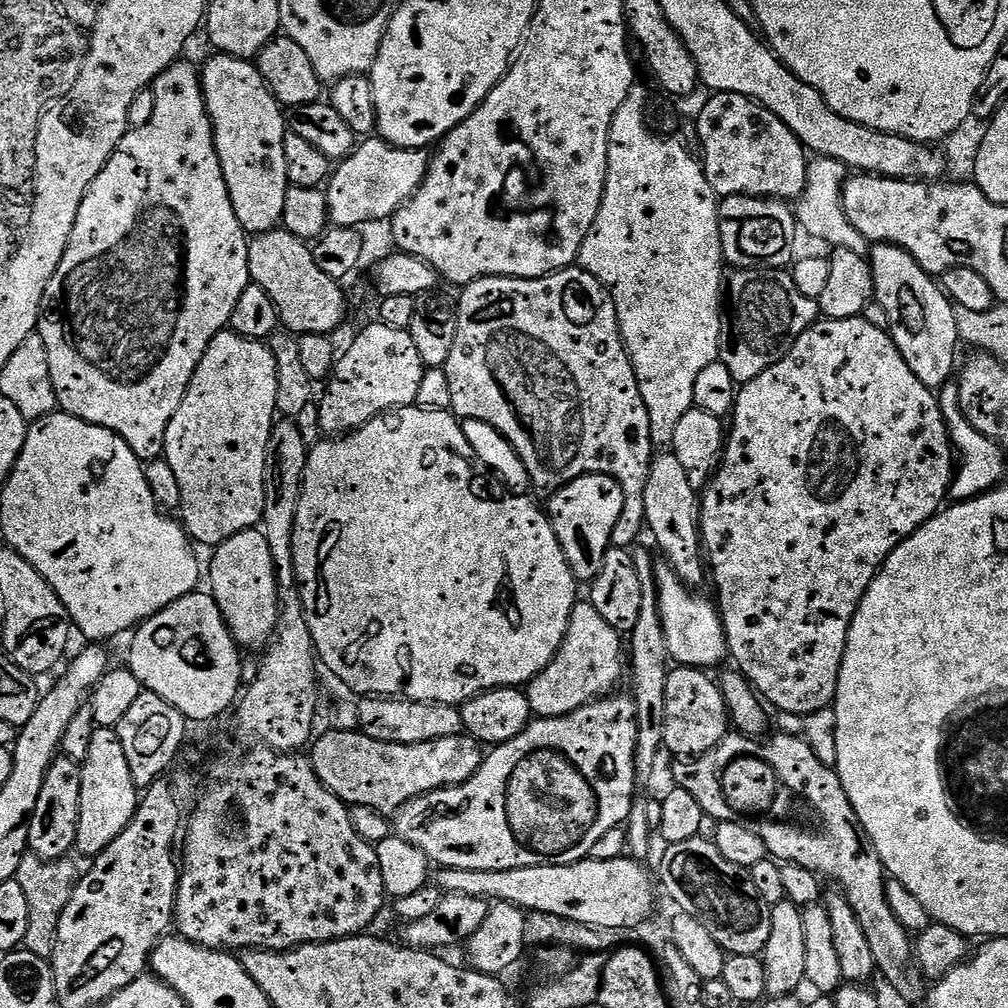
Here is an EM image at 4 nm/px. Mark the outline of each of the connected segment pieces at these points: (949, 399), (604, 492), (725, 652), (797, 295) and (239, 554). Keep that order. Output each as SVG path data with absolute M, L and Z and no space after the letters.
M949 382L939 389L938 399L944 420L948 424L948 434L952 438L952 446L958 457L958 469L952 482L950 493L953 501L973 500L983 492L990 492L1001 483L1004 476L1004 460L1006 454L991 435L980 431L960 406L960 385Z
M589 472L587 476L574 478L564 487L555 489L551 496L552 505L547 505L546 511L554 534L566 554L566 562L577 581L591 582L602 570L606 554L613 547L616 524L624 512L624 488L615 476Z
M660 562L655 565L656 569L656 590L660 615L664 617L664 629L668 639L668 655L677 665L685 668L699 668L701 670L712 670L715 664L720 664L729 655L728 639L724 633L724 621L721 617L719 607L712 604L704 596L699 596L699 591L693 590L684 581L678 578L678 574L667 562Z
M737 268L729 271L726 276L726 295L720 302L720 359L719 363L730 370L737 385L743 386L750 383L758 374L770 370L798 342L801 334L815 324L821 315L819 303L806 298L794 286L791 271L779 268Z
M251 528L242 534L234 534L211 553L212 565L207 565L206 580L212 583L210 594L222 610L222 618L241 649L263 649L276 632L280 617L280 599L274 558L270 554L270 542L263 531Z

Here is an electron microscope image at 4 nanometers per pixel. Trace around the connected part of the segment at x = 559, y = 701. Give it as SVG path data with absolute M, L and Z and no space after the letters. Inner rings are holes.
M590 602L576 603L574 610L570 614L566 638L562 642L558 654L550 662L550 666L546 666L546 670L539 672L526 685L533 717L545 720L546 718L565 716L582 706L591 704L594 700L601 699L605 694L611 693L615 689L612 687L619 682L620 675L623 672L625 675L626 672L625 661L624 664L620 661L620 640L622 640L621 633L613 630L610 622L606 622L606 618L602 618L602 614L598 614L598 610L593 604Z

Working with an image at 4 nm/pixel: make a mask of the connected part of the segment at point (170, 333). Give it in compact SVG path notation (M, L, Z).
M181 58L158 74L150 89L154 94L154 114L150 122L146 122L146 126L128 129L98 178L94 178L94 182L84 191L82 206L78 206L78 218L74 218L74 230L62 254L62 262L46 286L40 307L38 331L42 342L46 342L50 378L54 382L59 411L68 412L74 418L82 418L94 426L102 426L118 434L142 462L163 457L170 418L174 418L178 406L182 406L182 398L186 398L186 390L194 378L198 362L202 362L202 354L206 354L206 346L210 346L212 339L231 325L234 306L238 306L238 298L242 298L242 290L246 290L252 278L248 261L250 240L238 222L238 214L234 214L234 206L226 190L226 178L222 174L222 162L214 142L212 120L204 101L200 73L201 69L197 65Z

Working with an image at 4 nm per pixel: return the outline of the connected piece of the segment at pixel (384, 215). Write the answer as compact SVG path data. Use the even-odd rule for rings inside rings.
M364 138L349 156L335 165L326 181L328 219L337 228L359 229L375 220L391 221L392 215L422 186L428 173L429 153L396 148L379 138Z

